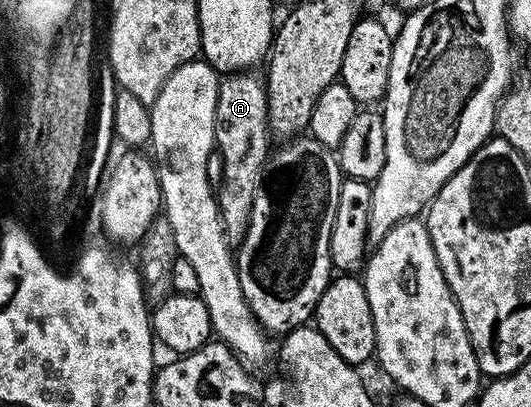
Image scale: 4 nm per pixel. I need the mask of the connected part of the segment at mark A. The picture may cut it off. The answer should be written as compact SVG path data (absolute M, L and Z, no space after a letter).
M232 73L220 78L217 93L217 113L215 114L215 145L223 159L224 175L221 190L218 192L219 214L223 216L223 225L228 240L238 241L243 238L243 228L251 212L251 202L265 179L265 164L269 159L267 147L267 89L262 78L253 73Z

